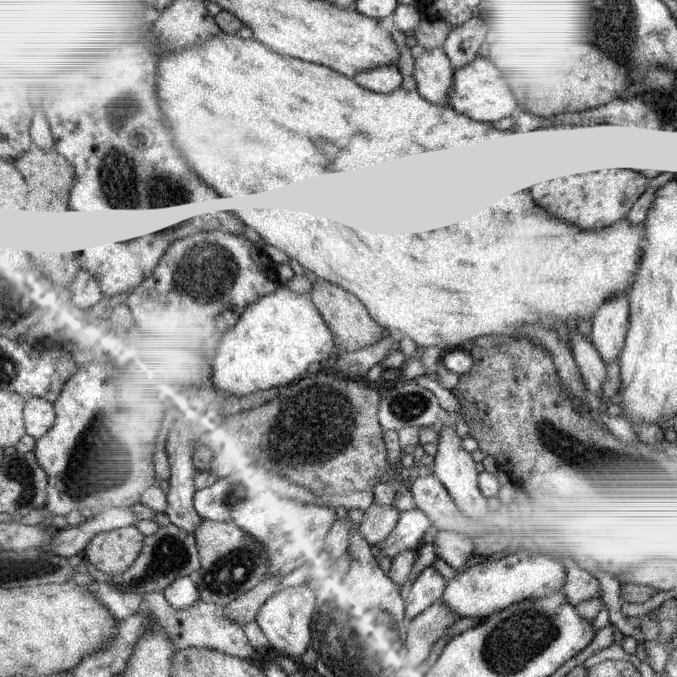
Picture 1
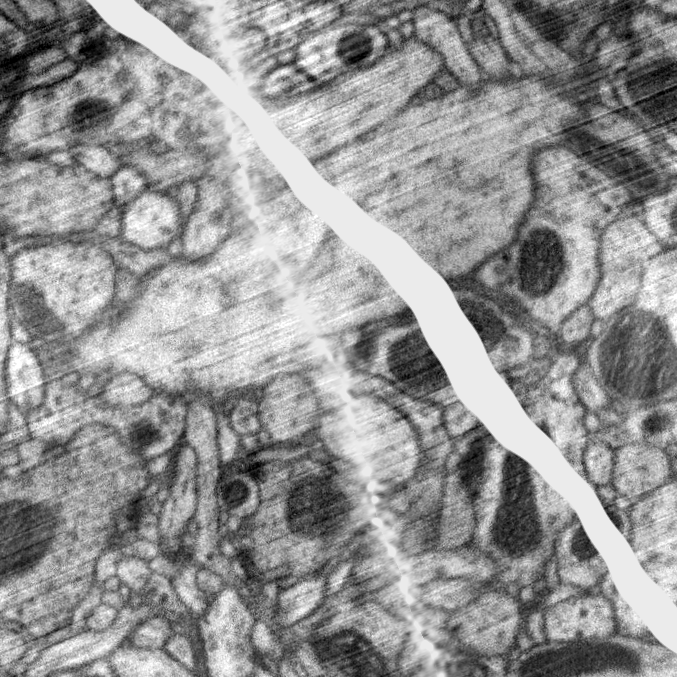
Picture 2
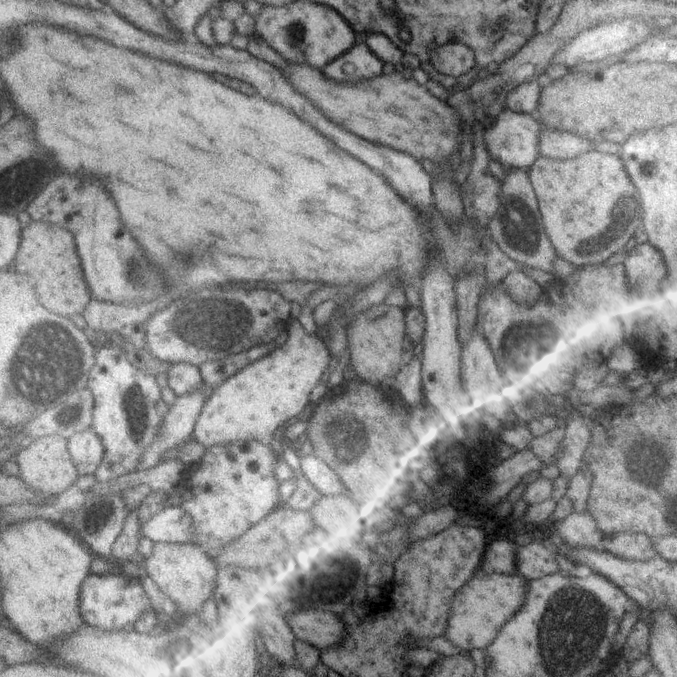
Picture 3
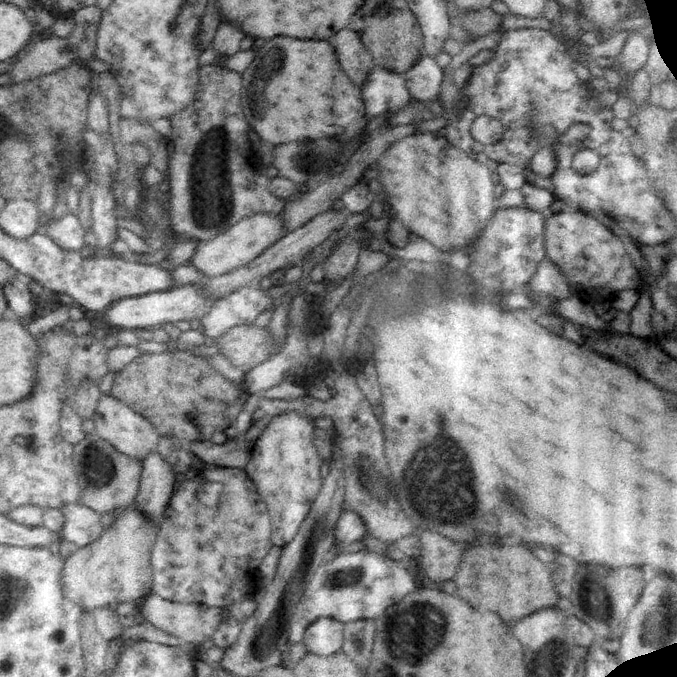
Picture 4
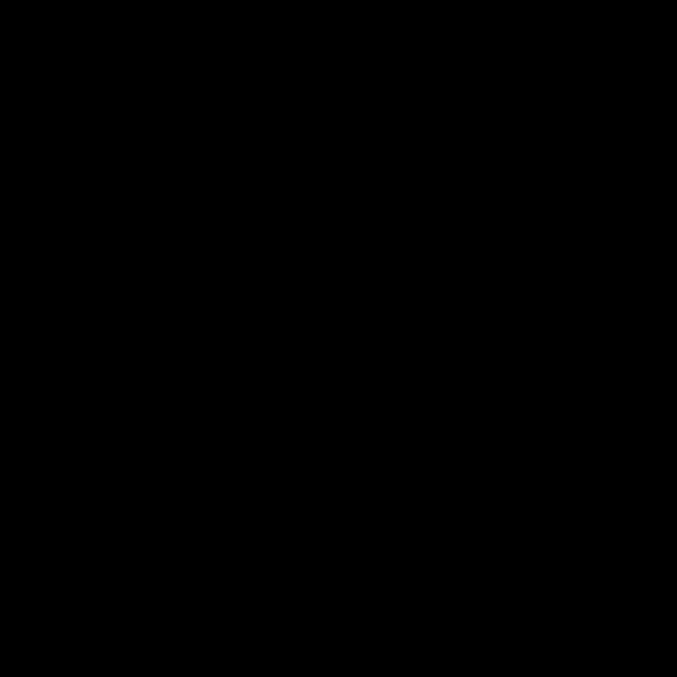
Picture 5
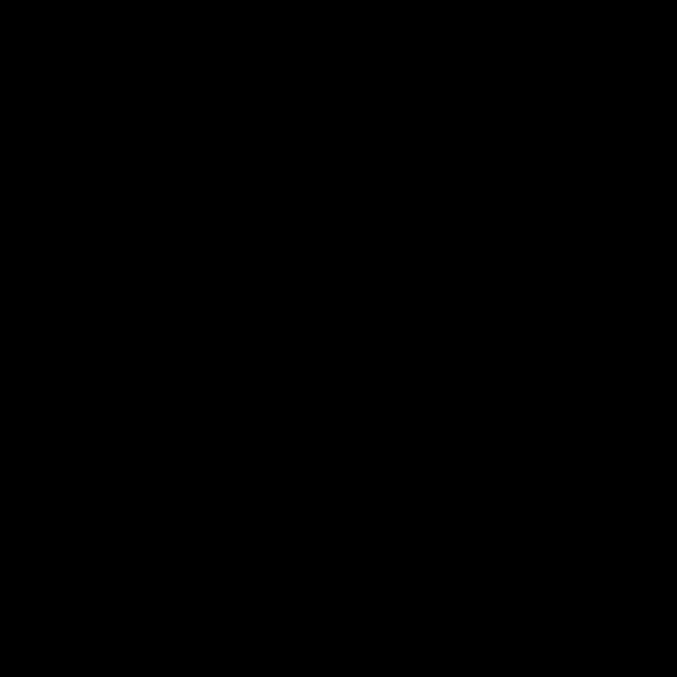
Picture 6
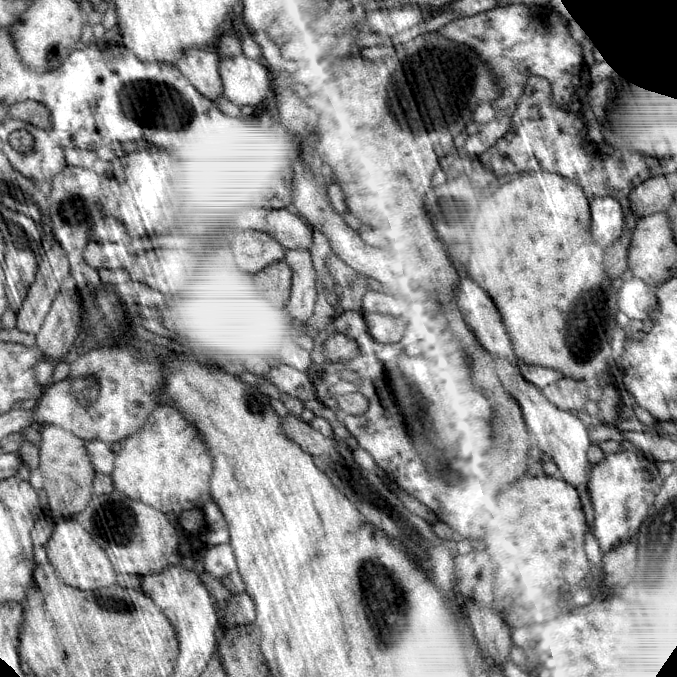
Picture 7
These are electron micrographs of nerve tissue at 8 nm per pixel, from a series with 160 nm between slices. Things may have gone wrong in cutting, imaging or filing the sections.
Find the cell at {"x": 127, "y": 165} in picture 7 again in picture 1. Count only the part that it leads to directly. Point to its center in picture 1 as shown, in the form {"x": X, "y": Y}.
{"x": 484, "y": 589}

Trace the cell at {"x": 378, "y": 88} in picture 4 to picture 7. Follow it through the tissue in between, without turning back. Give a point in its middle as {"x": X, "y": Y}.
{"x": 605, "y": 219}

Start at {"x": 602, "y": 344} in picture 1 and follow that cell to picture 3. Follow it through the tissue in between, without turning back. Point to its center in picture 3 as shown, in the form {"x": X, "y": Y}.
{"x": 643, "y": 268}

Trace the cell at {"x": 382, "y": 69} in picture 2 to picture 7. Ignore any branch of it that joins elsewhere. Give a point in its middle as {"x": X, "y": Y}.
{"x": 530, "y": 252}

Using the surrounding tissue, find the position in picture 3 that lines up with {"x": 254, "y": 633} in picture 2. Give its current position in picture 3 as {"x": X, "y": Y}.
{"x": 405, "y": 564}

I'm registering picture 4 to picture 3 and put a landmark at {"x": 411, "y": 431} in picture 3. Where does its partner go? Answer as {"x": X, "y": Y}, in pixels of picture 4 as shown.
{"x": 187, "y": 347}

